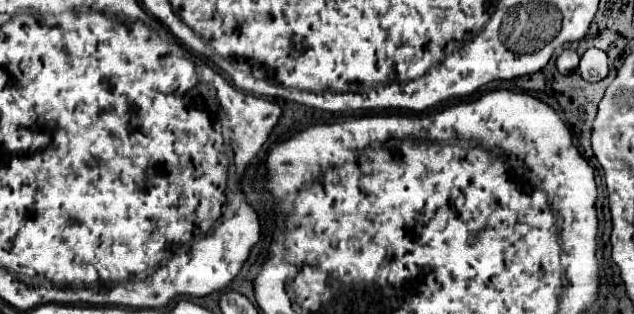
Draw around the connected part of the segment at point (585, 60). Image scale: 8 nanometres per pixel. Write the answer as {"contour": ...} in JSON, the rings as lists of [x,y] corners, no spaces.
{"contour":[[[590,48],[580,58],[578,72],[588,82],[598,82],[608,74],[608,56],[598,48]]]}

